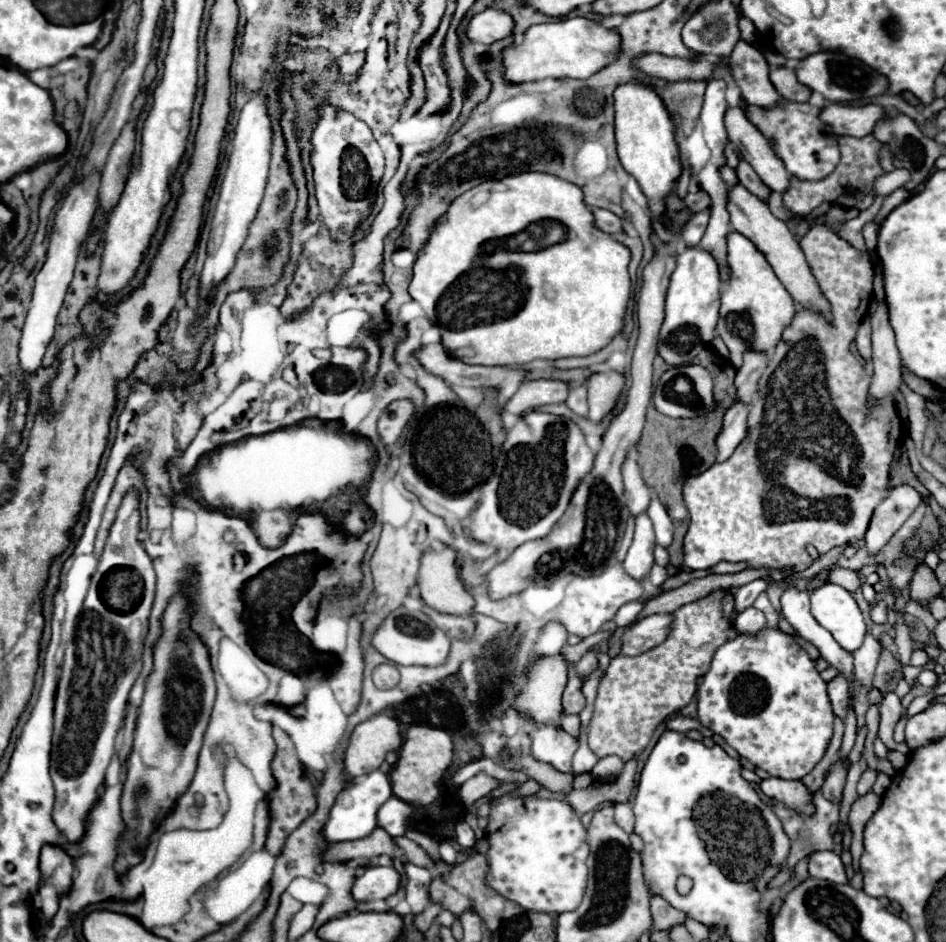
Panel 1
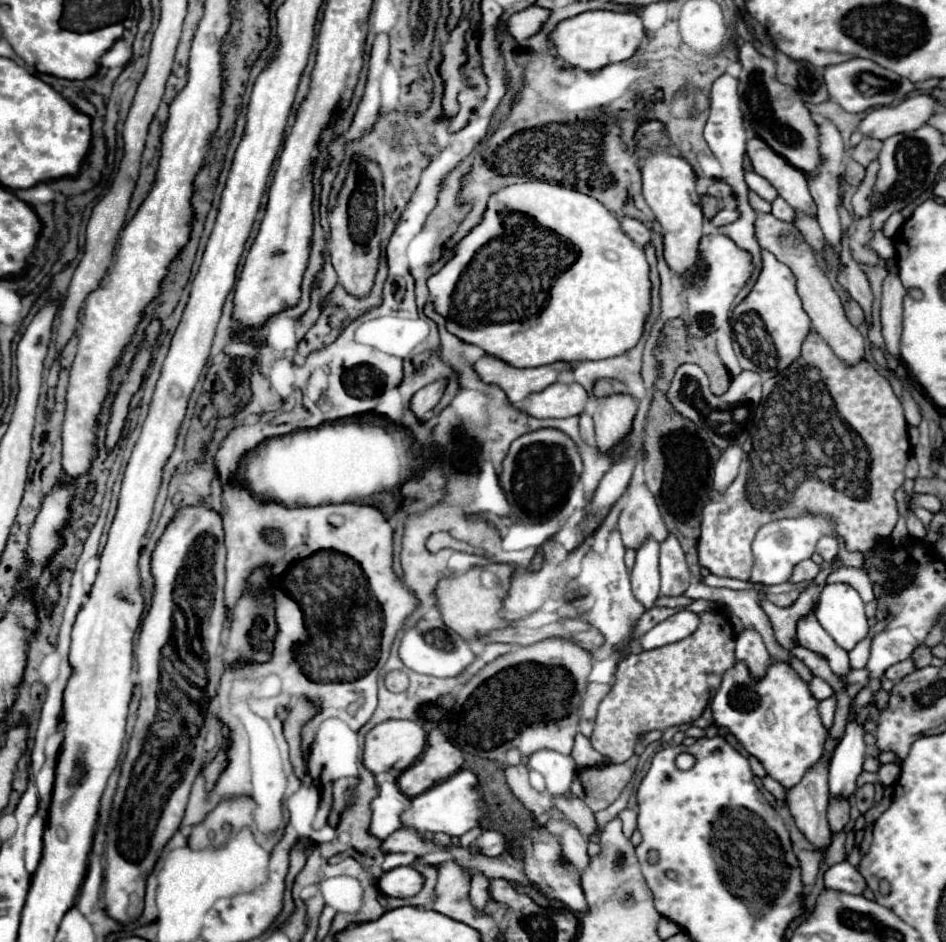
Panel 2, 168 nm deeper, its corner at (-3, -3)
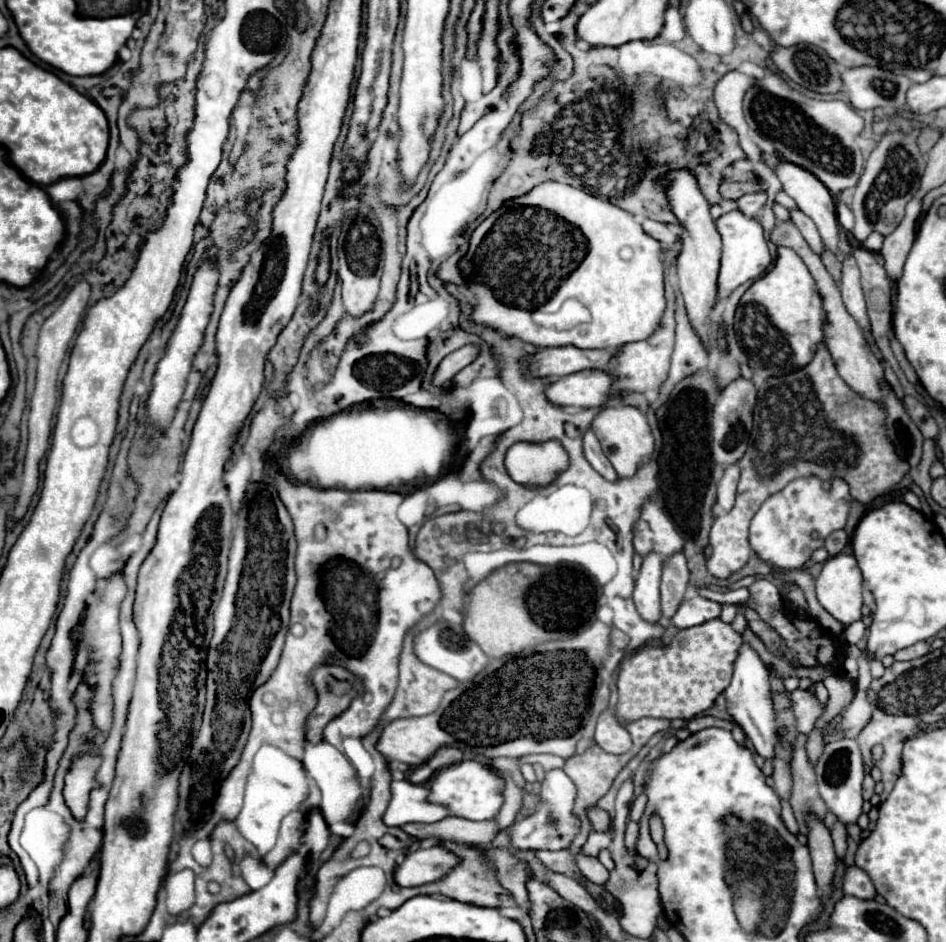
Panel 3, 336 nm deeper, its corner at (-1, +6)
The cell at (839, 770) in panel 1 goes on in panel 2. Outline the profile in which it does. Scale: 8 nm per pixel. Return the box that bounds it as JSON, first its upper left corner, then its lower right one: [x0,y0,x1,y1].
[827,798,849,832]

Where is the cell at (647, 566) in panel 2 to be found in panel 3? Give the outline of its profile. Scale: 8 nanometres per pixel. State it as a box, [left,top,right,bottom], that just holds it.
[633,553,663,623]

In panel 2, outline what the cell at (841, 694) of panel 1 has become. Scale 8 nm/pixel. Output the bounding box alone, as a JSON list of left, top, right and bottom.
[819,696,837,728]

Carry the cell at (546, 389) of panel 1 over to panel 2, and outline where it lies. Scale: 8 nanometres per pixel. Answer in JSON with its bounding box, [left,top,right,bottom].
[521,382,589,418]

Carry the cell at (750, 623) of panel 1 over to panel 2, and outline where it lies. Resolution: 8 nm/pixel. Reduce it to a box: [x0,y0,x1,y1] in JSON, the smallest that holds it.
[735,628,771,678]

